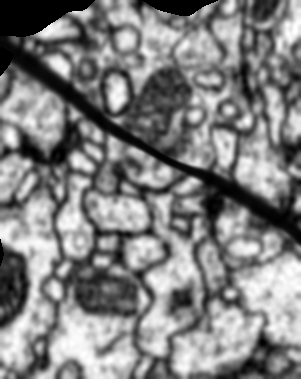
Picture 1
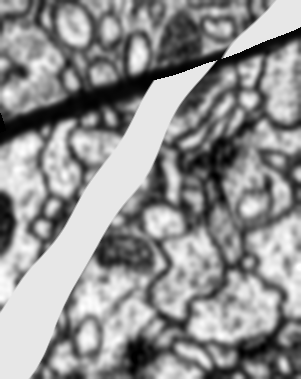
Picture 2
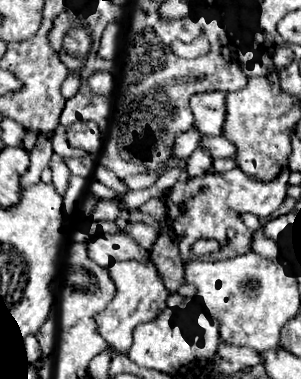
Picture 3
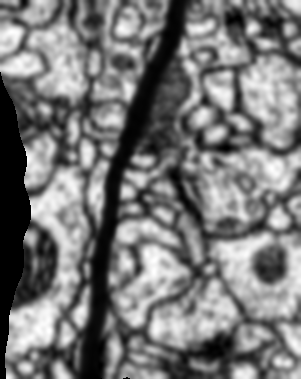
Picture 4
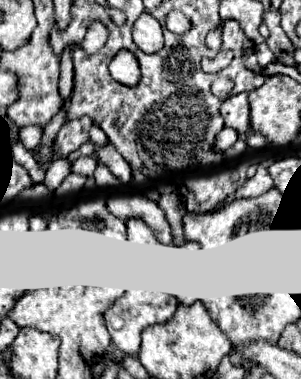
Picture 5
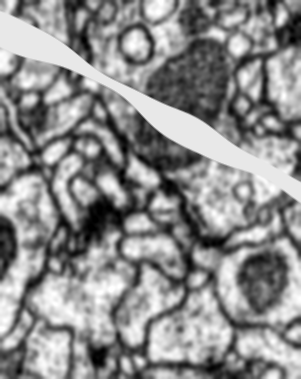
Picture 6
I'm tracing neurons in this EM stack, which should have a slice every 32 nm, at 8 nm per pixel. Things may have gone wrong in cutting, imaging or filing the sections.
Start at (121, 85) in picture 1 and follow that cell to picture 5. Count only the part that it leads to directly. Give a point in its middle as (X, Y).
(125, 69)

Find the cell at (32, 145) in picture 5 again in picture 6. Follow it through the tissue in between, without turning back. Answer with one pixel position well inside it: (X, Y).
(28, 103)

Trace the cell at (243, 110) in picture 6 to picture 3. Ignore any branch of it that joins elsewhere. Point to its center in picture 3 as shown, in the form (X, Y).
(186, 144)

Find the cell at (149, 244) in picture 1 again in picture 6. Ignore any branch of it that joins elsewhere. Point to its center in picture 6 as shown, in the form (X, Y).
(159, 247)

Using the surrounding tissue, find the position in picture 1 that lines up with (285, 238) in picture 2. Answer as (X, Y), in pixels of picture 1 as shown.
(267, 276)

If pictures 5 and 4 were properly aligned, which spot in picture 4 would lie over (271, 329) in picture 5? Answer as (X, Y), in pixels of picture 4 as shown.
(288, 304)

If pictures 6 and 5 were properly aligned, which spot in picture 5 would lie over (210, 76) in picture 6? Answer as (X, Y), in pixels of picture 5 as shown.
(197, 118)

